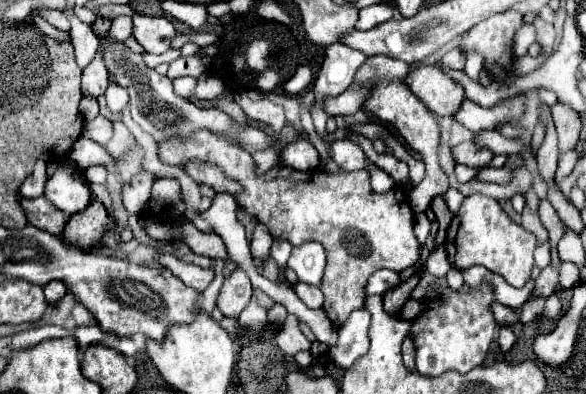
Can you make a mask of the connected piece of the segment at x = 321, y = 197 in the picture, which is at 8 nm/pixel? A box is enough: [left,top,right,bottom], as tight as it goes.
[158,130,420,328]

